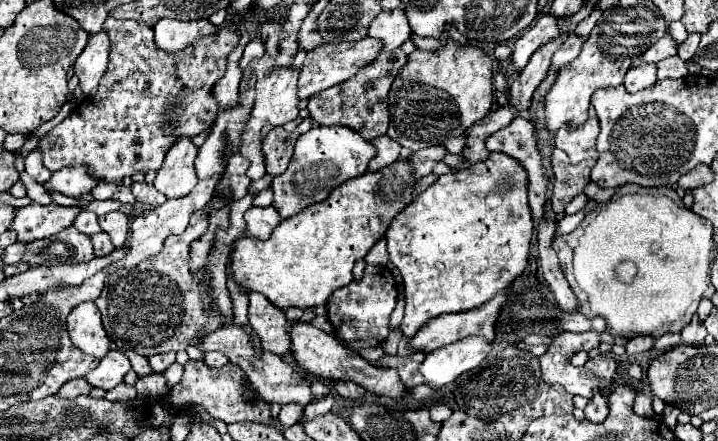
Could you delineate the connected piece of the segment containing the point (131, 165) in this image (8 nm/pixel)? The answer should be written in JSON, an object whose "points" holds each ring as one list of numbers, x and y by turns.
{"points":[[107,17,103,29,109,41,113,37,113,49,109,49,109,65,99,83,101,89,79,103,63,123,47,131,37,149,43,153,47,169,89,165,95,177,121,183,125,175,157,171,177,139,193,139,215,123,217,101,213,99,213,85,225,75,227,55,239,43,239,33,225,27,179,53,167,53,155,45,153,29,145,23]]}

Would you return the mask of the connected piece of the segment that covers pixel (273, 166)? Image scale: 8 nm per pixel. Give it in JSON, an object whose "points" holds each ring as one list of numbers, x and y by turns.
{"points":[[305,119,291,133,287,133,283,127,277,127,277,129,269,131,269,135,263,141,263,151,265,151,265,159,267,159,267,173,271,177,277,177,277,175,285,173,285,169,291,161,297,137,301,133,305,133,309,127,311,127,311,119]]}

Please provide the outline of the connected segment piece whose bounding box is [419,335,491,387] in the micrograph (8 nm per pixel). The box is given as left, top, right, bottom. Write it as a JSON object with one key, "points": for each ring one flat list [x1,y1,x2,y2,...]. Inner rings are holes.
{"points":[[463,337,455,343,449,343,433,353,427,353,421,363,421,375,431,387,443,387,455,381,461,373,475,369,489,353,491,341,485,337]]}

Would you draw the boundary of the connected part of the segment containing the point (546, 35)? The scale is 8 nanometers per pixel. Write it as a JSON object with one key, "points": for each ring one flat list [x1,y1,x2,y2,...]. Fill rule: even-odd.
{"points":[[545,13,545,15,541,15,541,17,535,21,533,27,529,27,521,37,517,37,515,47,513,47,513,63,515,63,515,67,517,67,519,71,529,63,531,55,533,55,541,45,545,45,547,41,551,41,551,39,555,39,555,37,567,33,567,31,563,31,563,29,557,25,557,21,559,21,559,19,557,19,555,15]]}

